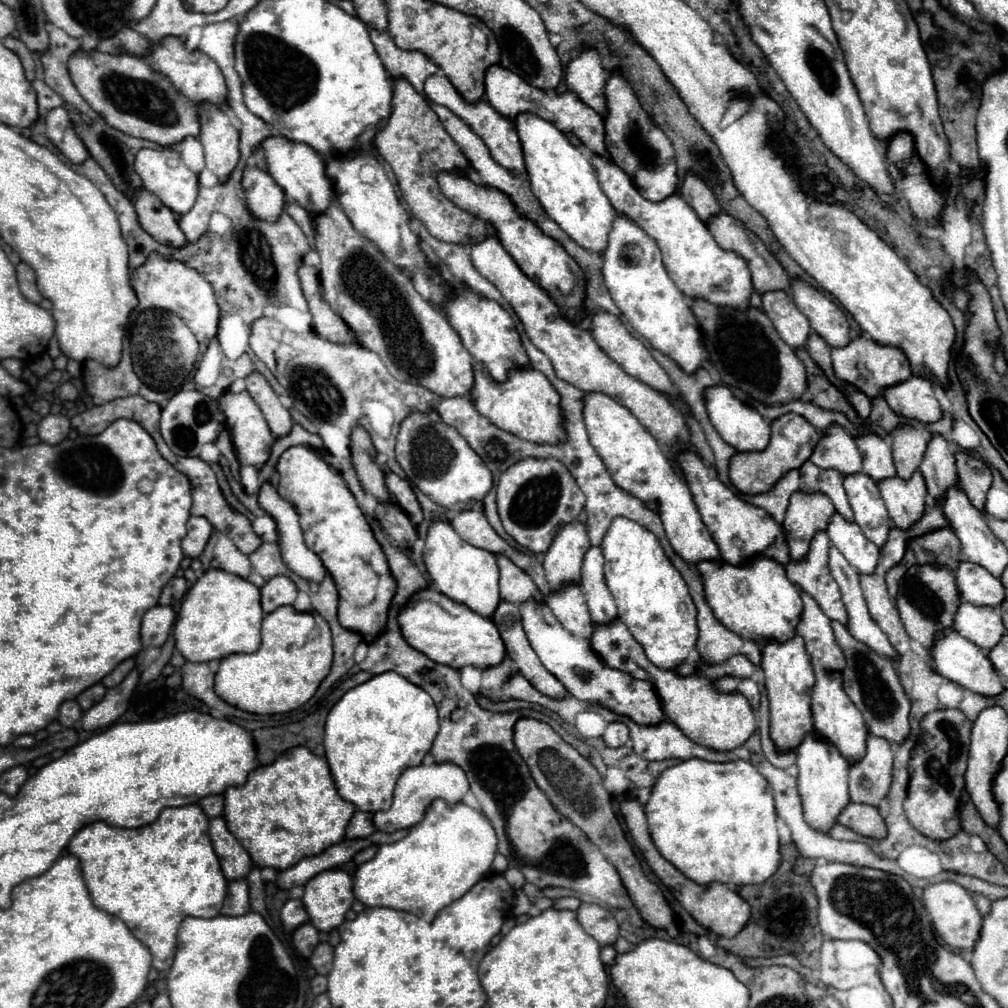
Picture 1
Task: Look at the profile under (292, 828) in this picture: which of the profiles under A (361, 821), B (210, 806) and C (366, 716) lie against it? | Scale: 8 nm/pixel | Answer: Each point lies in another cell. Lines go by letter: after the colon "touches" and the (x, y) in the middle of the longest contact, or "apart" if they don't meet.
A: touches (348, 823)
B: touches (223, 805)
C: touches (335, 785)

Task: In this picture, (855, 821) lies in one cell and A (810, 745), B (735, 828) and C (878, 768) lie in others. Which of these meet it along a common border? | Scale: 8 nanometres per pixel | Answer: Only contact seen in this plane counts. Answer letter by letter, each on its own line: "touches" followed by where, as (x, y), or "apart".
A: touches (841, 810)
B: apart
C: touches (864, 803)

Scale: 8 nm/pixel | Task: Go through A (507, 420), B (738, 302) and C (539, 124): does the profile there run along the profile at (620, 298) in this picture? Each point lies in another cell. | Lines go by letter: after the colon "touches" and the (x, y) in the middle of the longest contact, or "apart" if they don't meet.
A: apart
B: touches (660, 252)
C: touches (608, 233)

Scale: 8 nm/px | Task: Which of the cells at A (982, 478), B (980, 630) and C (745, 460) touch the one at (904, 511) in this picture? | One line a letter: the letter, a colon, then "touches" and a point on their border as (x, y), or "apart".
A: apart
B: apart
C: apart

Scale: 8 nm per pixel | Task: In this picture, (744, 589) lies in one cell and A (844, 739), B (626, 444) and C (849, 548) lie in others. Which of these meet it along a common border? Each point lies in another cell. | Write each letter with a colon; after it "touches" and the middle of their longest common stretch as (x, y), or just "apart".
A: touches (801, 612)
B: touches (706, 559)
C: apart

